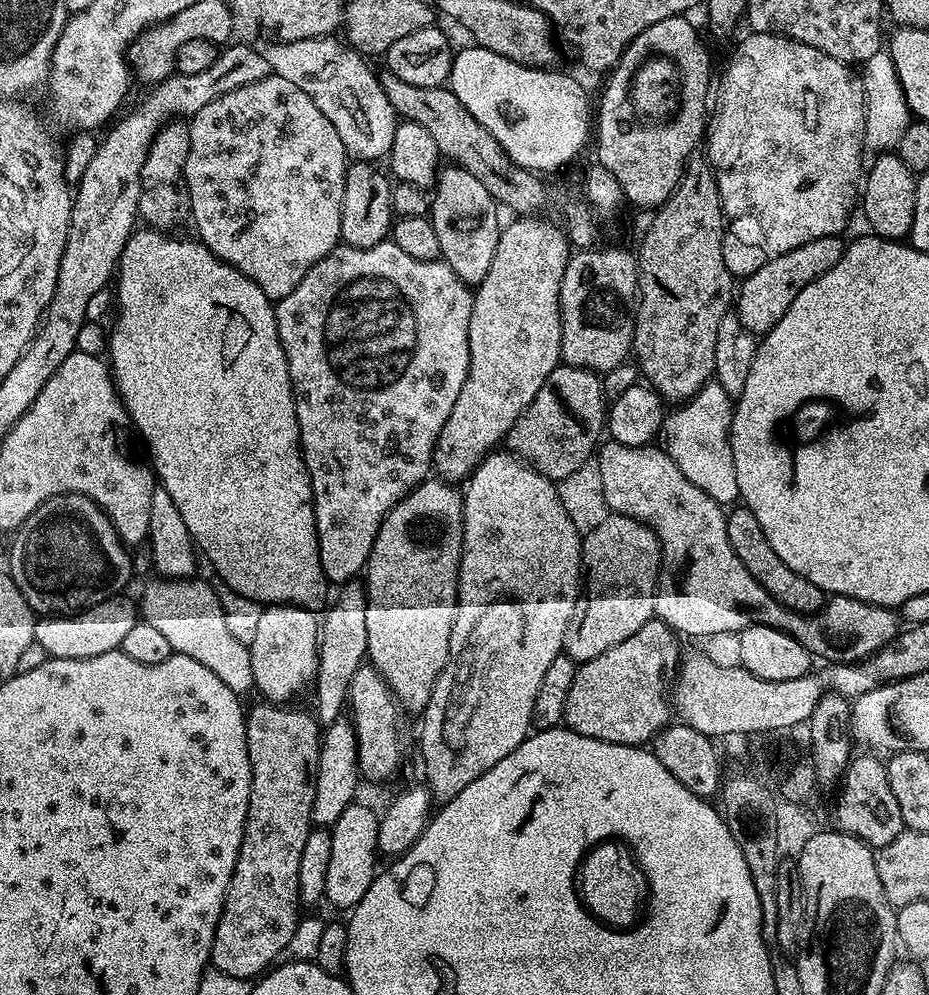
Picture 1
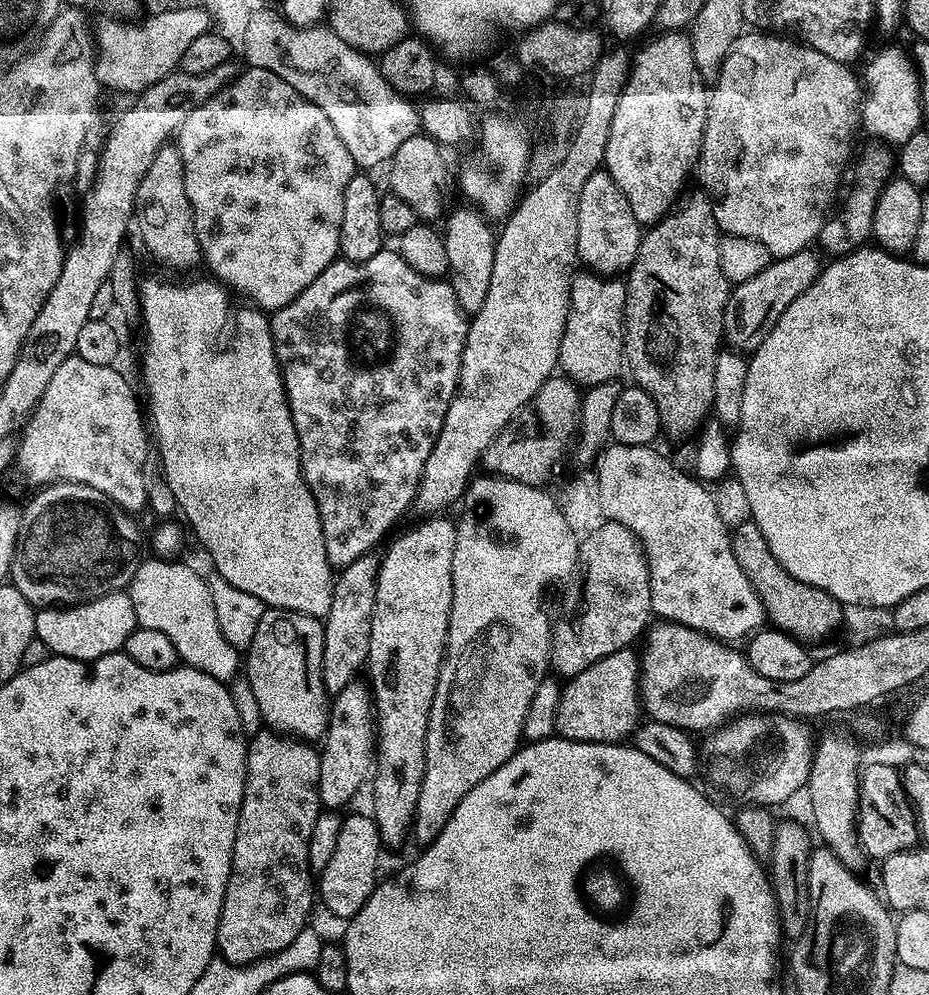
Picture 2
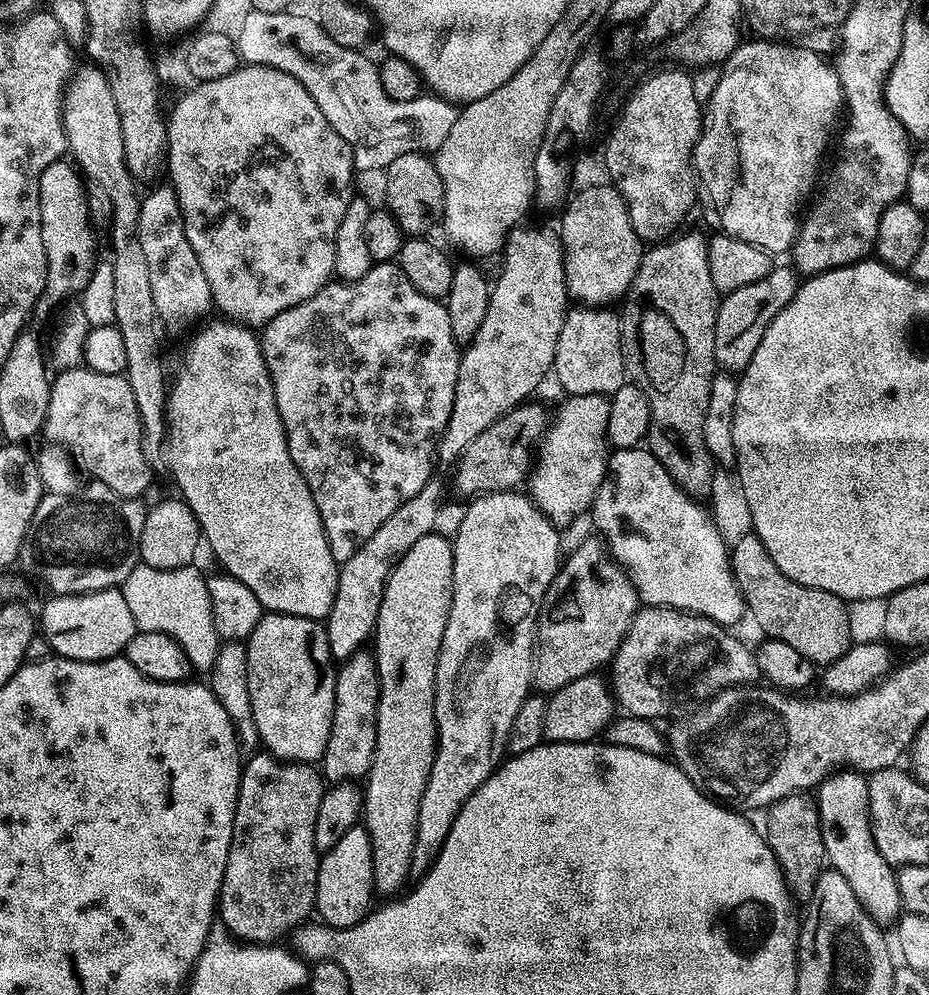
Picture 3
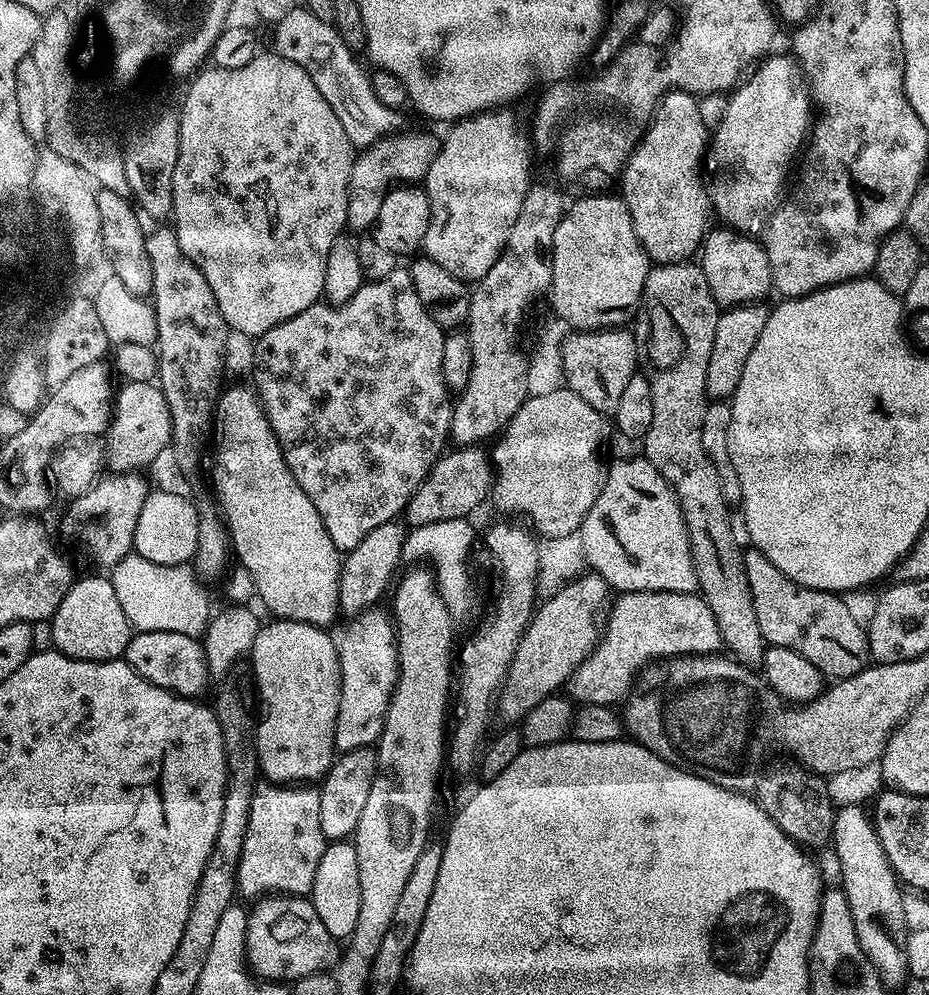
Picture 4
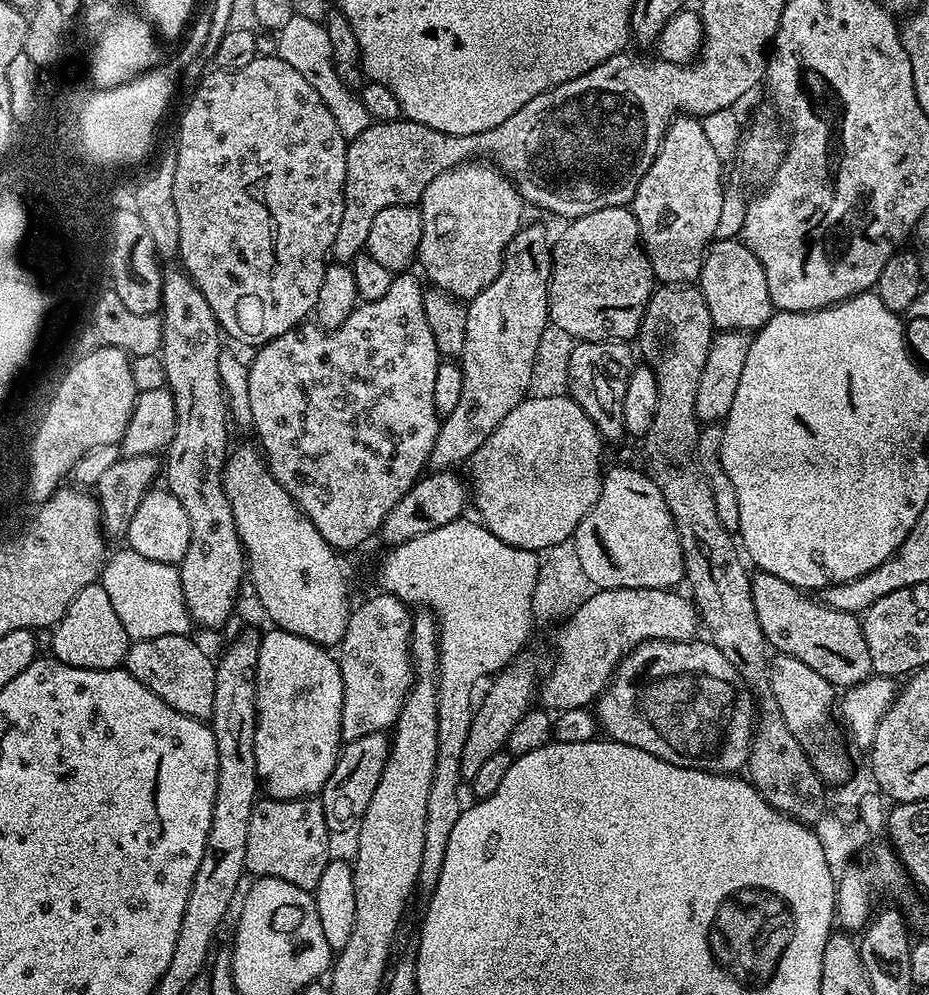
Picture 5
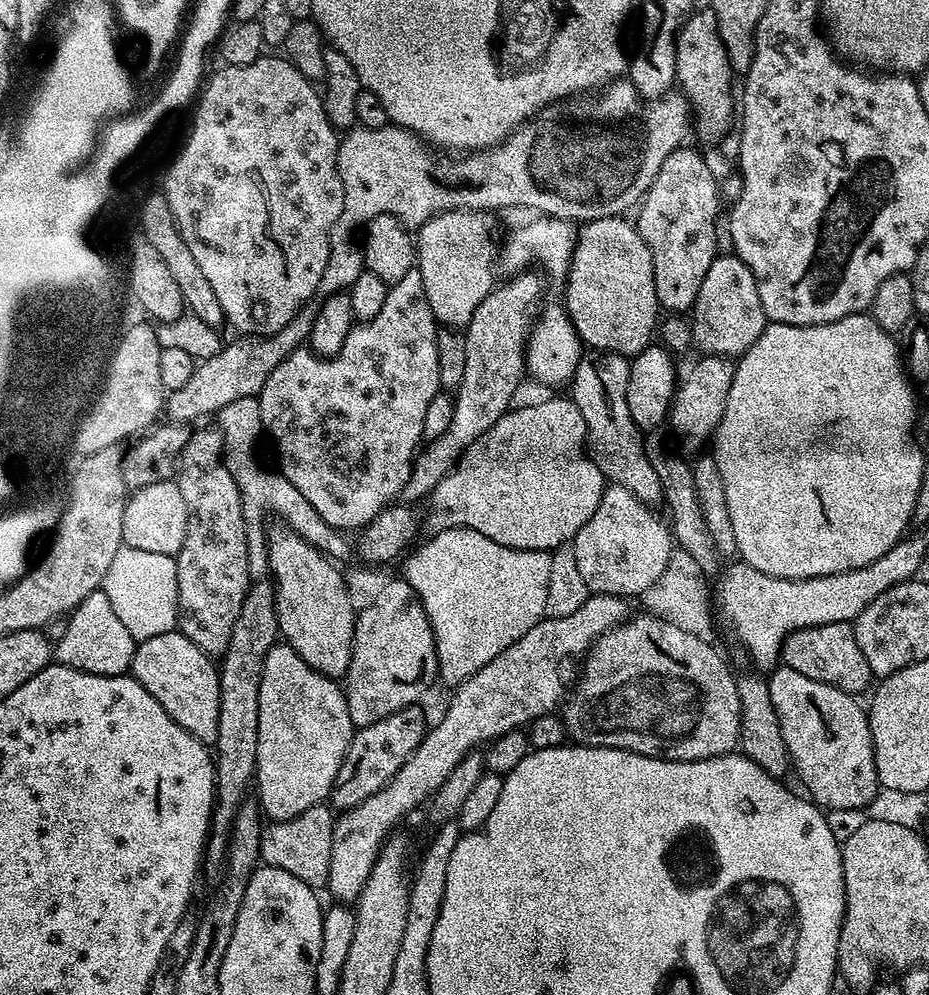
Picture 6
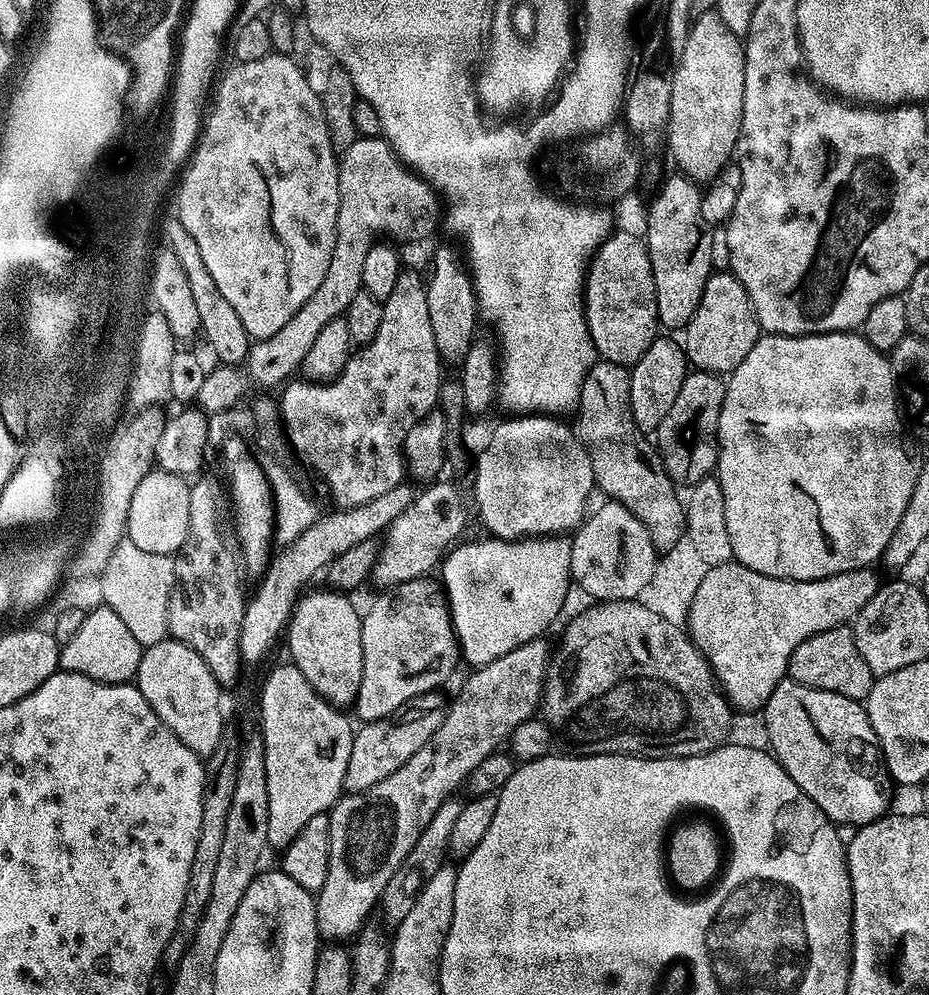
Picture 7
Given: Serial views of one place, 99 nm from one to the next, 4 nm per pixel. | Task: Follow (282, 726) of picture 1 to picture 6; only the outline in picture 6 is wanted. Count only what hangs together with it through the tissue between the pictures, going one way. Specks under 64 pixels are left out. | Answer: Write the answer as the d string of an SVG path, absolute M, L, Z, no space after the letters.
M327 803L310 806L289 820L269 823L260 836L260 858L269 868L286 870L311 888L320 890L327 885L330 874L330 846L334 842L336 816Z

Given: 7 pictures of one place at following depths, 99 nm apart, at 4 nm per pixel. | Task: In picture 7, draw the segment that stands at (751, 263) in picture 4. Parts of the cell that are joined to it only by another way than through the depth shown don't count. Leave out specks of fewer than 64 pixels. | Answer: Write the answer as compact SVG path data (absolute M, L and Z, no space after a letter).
M713 271L706 282L706 290L702 290L702 302L698 302L694 318L690 318L682 330L682 343L689 365L698 372L731 374L738 362L742 362L742 358L754 350L754 342L761 335L761 326L742 282L738 282L731 271Z

